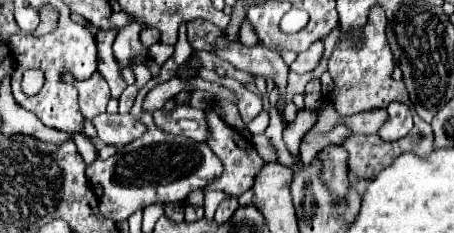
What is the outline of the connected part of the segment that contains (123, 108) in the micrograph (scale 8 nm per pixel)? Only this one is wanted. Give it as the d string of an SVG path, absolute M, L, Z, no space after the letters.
M128 85L126 89L124 89L124 93L120 95L120 99L118 99L118 103L120 103L120 113L122 115L126 115L128 111L130 111L130 105L134 103L136 99L136 85Z

